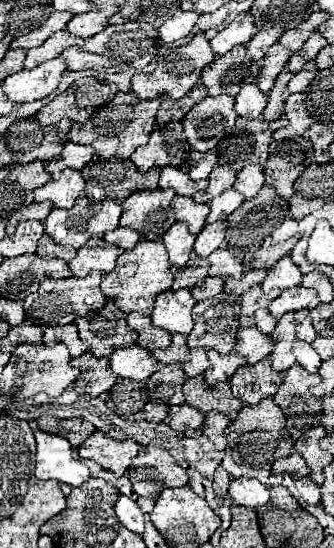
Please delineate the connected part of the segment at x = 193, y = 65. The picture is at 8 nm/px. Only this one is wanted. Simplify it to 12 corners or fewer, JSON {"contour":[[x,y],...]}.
{"contour":[[197,33],[139,73],[131,85],[137,97],[185,97],[213,63],[207,37]]}

